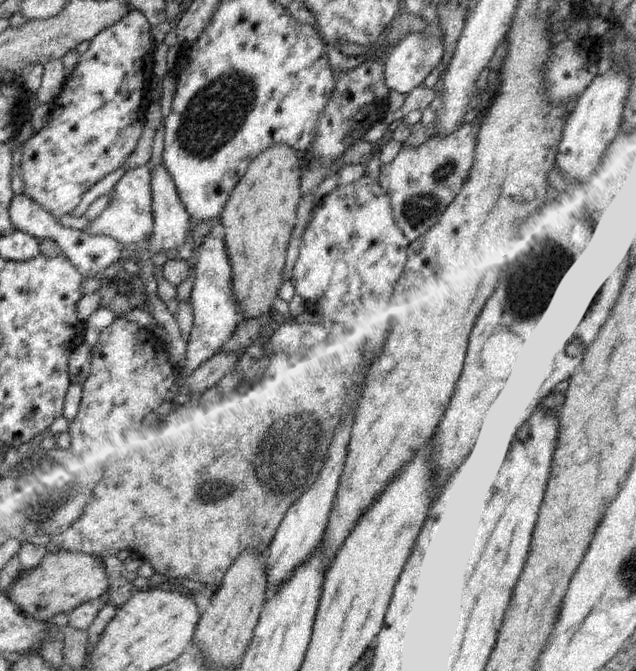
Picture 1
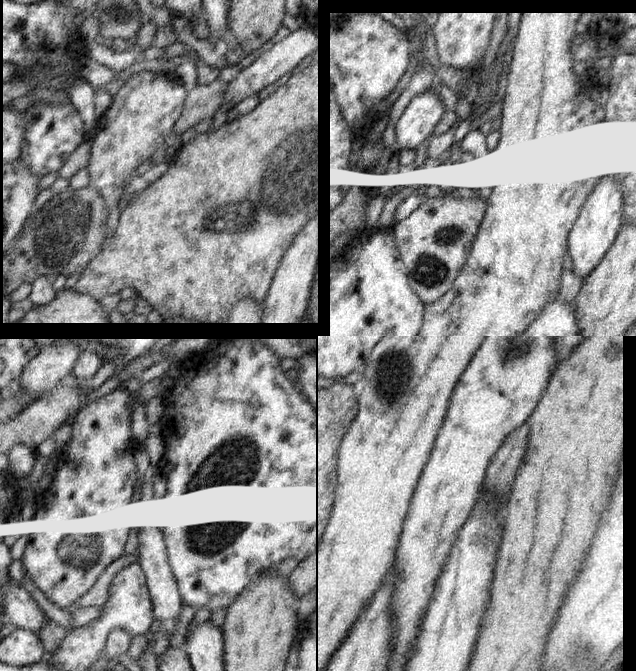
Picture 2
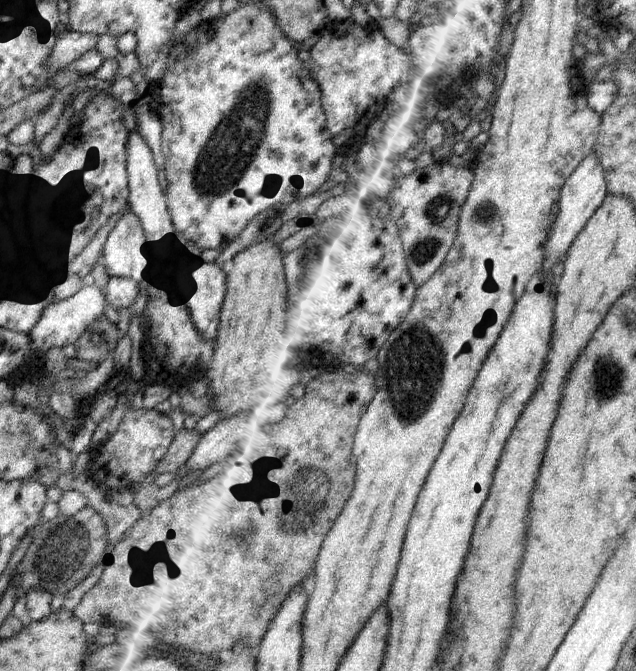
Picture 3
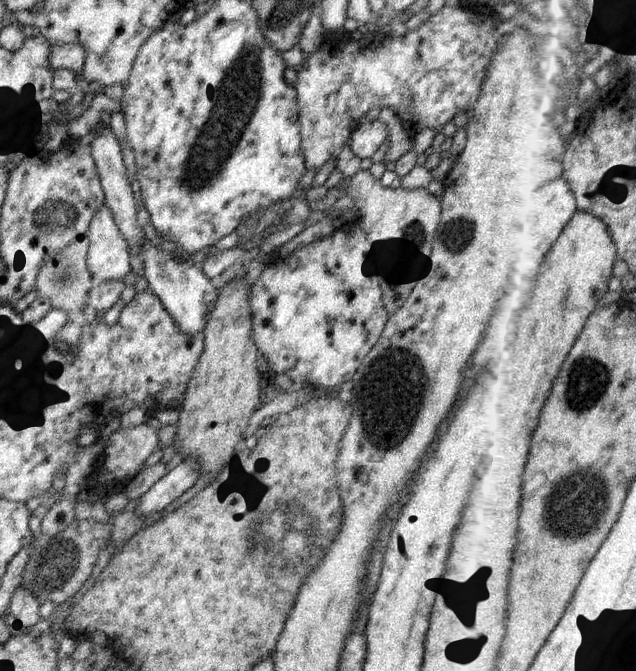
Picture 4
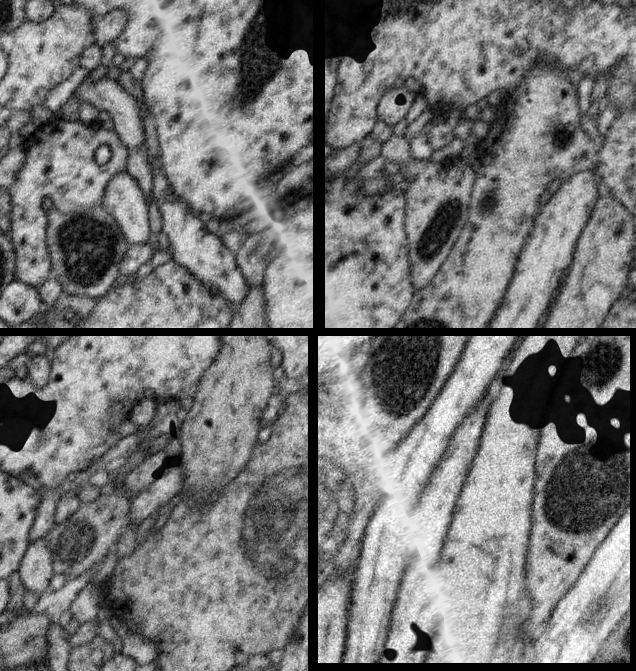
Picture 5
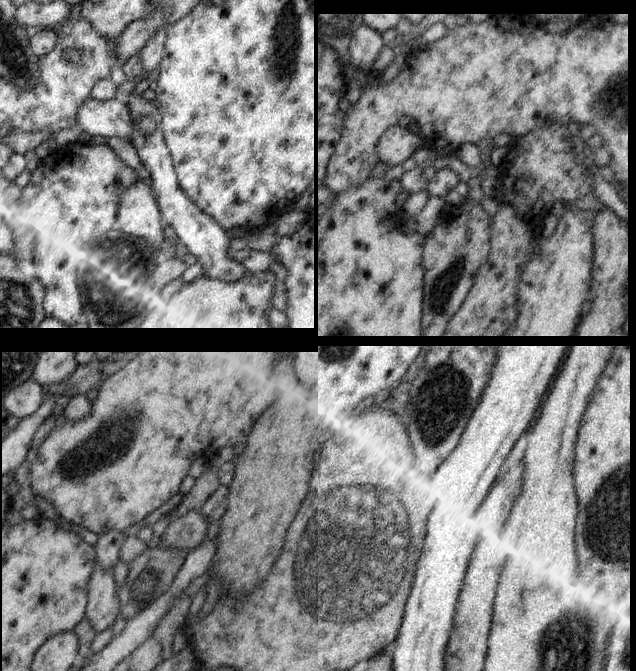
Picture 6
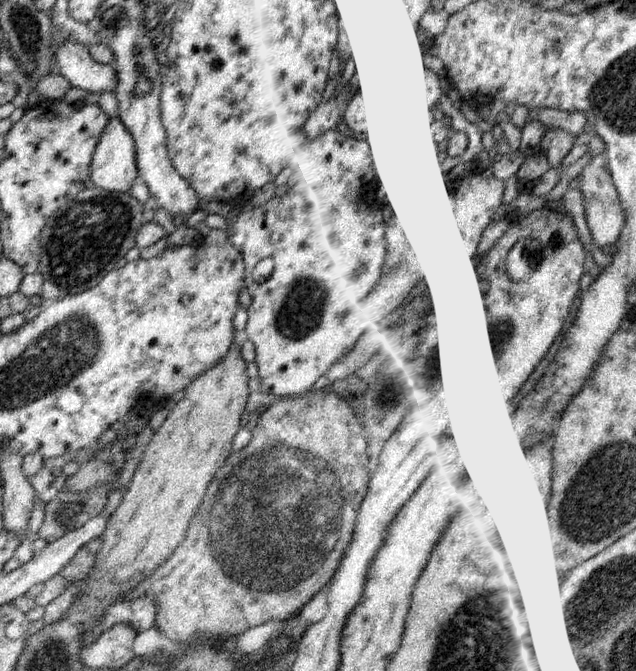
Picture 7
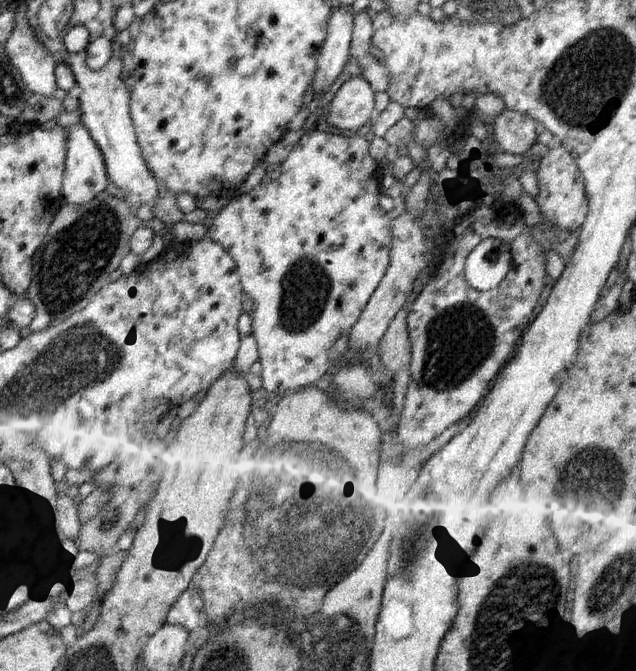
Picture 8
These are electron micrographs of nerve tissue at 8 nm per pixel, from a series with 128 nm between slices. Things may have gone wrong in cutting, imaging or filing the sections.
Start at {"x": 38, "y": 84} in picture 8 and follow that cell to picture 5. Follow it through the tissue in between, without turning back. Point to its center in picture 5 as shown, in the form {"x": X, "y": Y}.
{"x": 107, "y": 96}

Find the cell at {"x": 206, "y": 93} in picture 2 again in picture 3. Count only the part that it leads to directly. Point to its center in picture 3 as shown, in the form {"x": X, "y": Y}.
{"x": 176, "y": 457}

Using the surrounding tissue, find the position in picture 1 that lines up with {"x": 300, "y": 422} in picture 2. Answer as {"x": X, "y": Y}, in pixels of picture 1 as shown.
{"x": 303, "y": 44}

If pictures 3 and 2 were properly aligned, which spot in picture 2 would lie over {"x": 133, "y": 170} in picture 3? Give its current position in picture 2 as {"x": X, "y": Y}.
{"x": 133, "y": 489}

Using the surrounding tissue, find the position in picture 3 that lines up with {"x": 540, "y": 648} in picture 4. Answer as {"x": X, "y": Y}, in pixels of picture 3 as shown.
{"x": 560, "y": 639}

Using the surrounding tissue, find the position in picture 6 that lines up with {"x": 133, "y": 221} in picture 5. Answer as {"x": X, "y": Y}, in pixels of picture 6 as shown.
{"x": 152, "y": 246}

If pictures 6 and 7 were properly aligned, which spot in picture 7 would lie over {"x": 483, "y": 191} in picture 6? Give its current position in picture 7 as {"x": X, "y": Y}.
{"x": 495, "y": 156}

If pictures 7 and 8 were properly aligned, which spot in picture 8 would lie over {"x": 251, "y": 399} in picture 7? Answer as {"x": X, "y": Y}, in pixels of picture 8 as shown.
{"x": 259, "y": 398}

